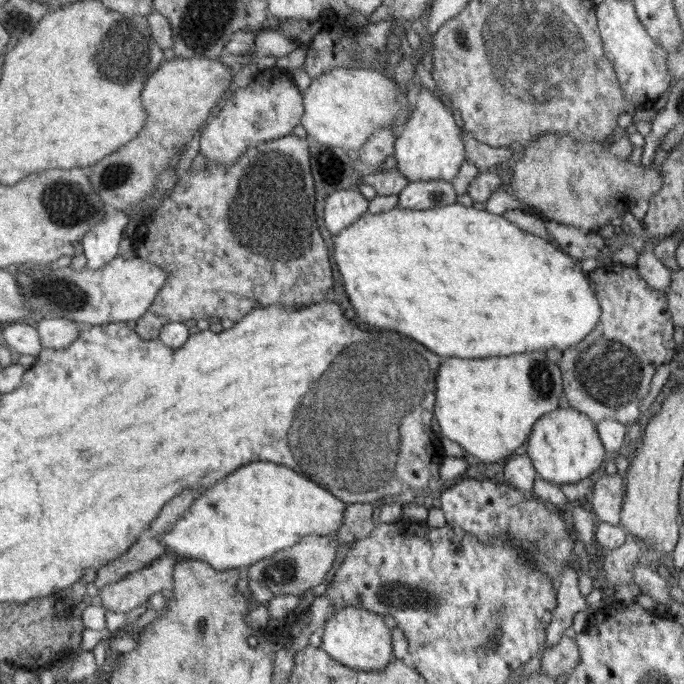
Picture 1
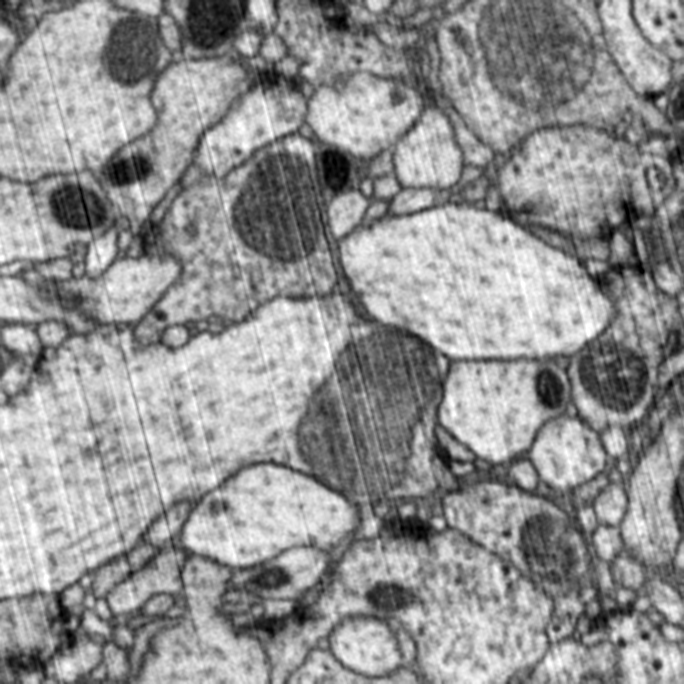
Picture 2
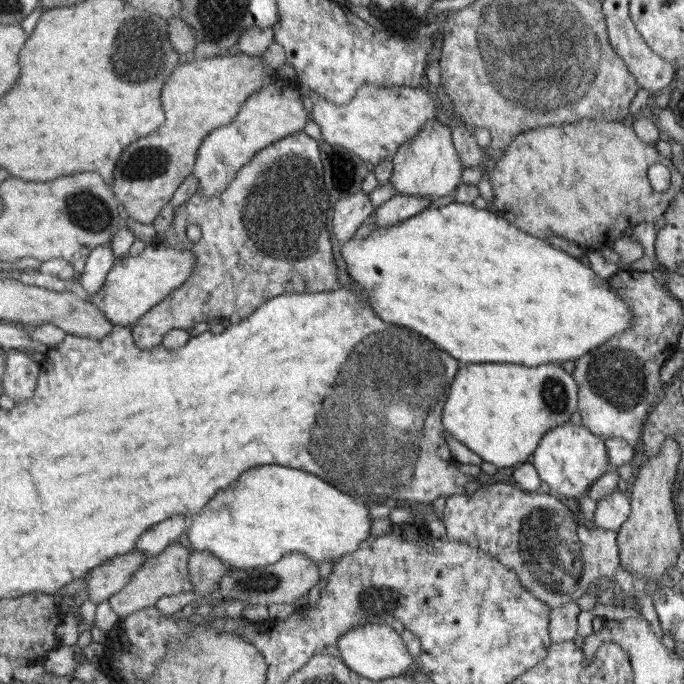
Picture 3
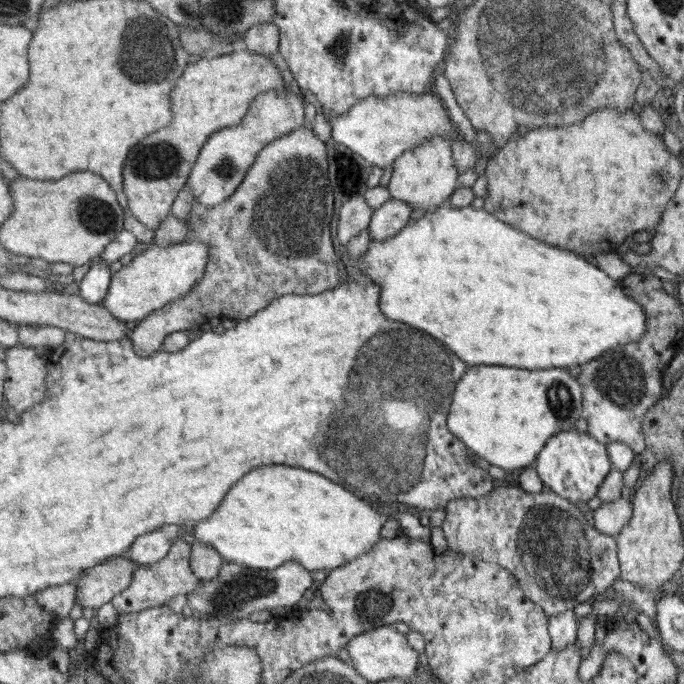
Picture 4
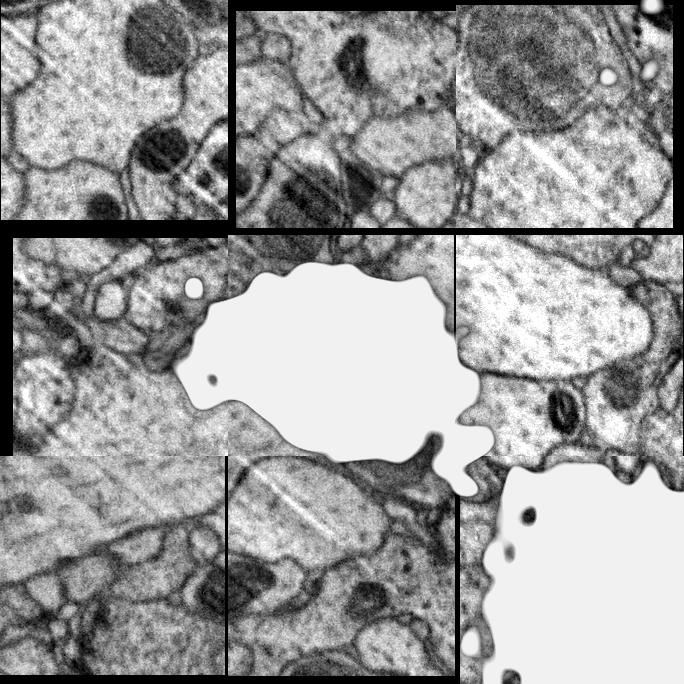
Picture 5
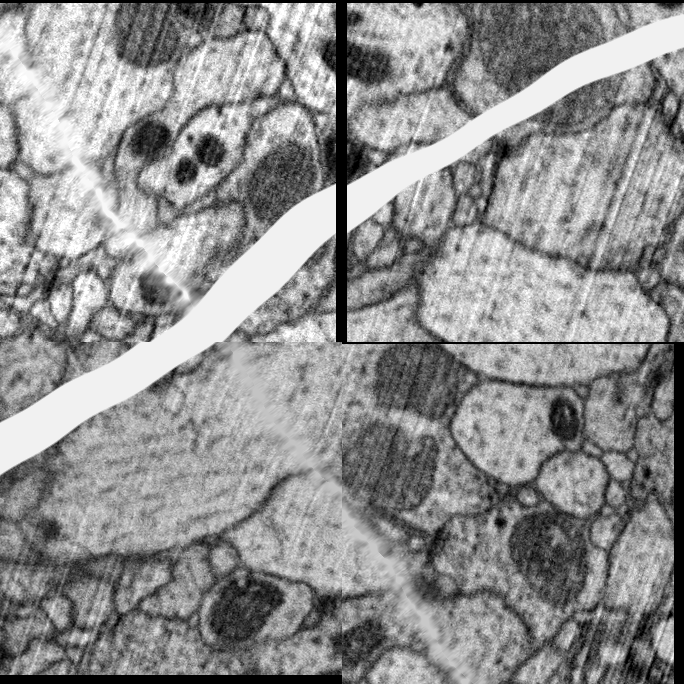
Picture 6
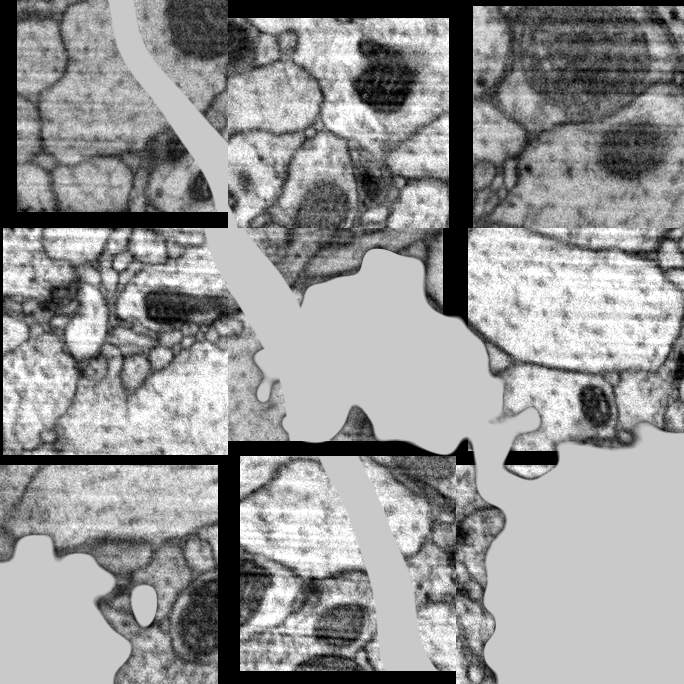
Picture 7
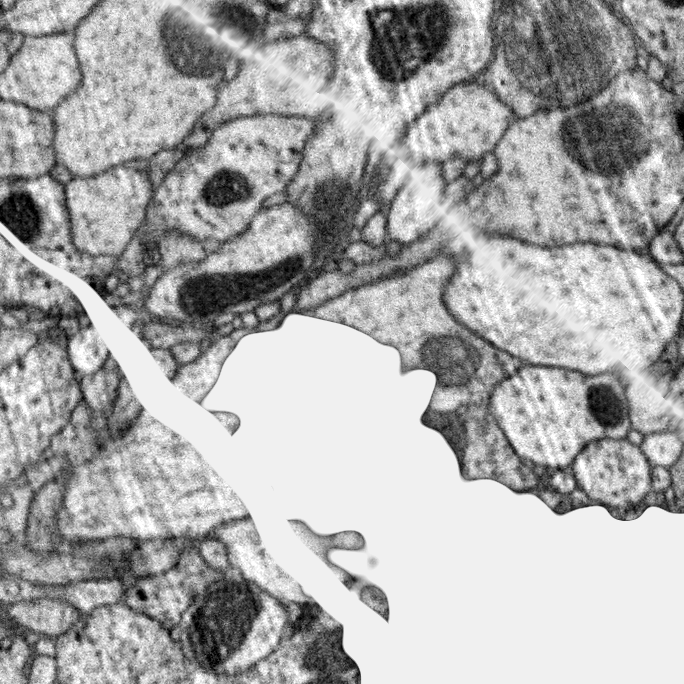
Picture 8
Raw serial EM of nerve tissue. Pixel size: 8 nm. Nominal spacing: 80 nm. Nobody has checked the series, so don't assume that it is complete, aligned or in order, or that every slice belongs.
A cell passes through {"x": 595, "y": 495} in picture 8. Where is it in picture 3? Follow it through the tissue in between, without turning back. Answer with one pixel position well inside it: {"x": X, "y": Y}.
{"x": 570, "y": 459}

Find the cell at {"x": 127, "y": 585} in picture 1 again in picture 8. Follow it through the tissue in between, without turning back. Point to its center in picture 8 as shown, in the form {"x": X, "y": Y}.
{"x": 167, "y": 596}

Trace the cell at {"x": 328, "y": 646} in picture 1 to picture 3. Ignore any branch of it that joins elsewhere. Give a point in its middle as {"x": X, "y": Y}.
{"x": 375, "y": 650}

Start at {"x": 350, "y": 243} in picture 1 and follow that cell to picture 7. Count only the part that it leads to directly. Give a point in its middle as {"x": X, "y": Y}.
{"x": 568, "y": 308}

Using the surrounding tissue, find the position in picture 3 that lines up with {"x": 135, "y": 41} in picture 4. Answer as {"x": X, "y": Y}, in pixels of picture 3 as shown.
{"x": 135, "y": 41}

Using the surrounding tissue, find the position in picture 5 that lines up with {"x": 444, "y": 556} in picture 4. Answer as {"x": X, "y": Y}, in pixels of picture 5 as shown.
{"x": 443, "y": 547}

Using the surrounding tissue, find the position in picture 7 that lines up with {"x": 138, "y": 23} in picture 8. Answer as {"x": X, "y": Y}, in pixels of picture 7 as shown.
{"x": 153, "y": 3}

